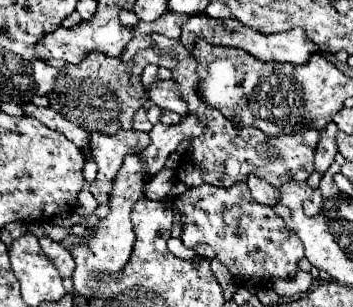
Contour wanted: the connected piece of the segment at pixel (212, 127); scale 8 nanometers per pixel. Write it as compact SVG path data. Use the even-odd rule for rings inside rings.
M151 34L151 48L157 54L169 54L177 58L173 72L173 80L179 84L179 96L187 102L187 116L195 116L205 124L203 134L191 140L191 150L181 158L177 166L177 180L185 182L189 188L199 184L211 184L219 188L229 188L237 182L245 182L249 174L255 174L267 180L273 186L281 186L285 182L305 182L313 172L313 152L319 140L319 130L305 130L299 134L281 134L267 136L259 128L235 128L221 112L207 108L203 100L195 92L197 84L197 62L185 50L179 40L167 38L163 34Z

